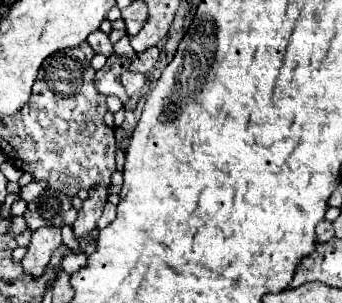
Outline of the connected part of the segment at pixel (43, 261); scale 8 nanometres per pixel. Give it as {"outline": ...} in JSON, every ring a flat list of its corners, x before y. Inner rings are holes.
{"outline":[[45,226,33,232,31,244,27,246,27,254,21,260,21,266,25,274,31,274,33,278,41,278,45,274,45,268,53,256,53,252,61,246,61,230,53,226]]}

